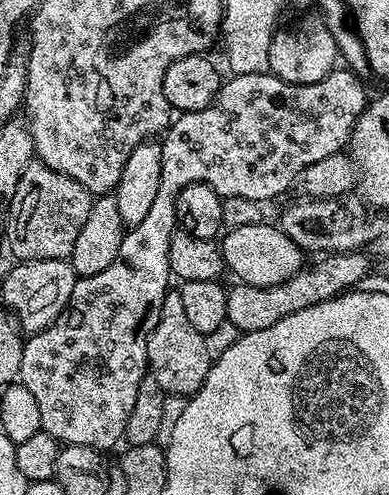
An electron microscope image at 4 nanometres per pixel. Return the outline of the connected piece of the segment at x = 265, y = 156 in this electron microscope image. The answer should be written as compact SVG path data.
M334 69L329 75L314 84L290 84L288 81L281 80L280 77L267 73L248 73L247 75L234 75L223 82L222 87L218 90L218 95L214 98L213 105L200 109L199 111L183 111L171 122L161 136L160 142L162 152L160 153L160 187L156 189L156 198L152 201L152 206L148 208L148 213L144 216L144 221L140 225L129 228L123 234L120 241L120 253L116 253L116 261L108 265L95 275L81 276L75 282L72 289L72 297L68 297L68 305L40 333L29 336L24 345L24 357L20 361L20 373L18 379L26 386L32 396L36 397L37 408L40 409L40 421L42 422L41 430L48 432L54 439L57 439L62 445L80 445L81 447L90 447L93 451L106 453L109 447L114 447L119 442L123 442L126 426L128 425L128 413L132 413L132 405L136 402L136 389L140 389L140 381L148 374L146 358L148 357L148 337L152 329L156 329L156 321L160 321L160 309L164 309L164 297L167 291L172 287L172 276L170 266L168 265L168 245L171 237L176 230L176 197L180 189L184 189L193 183L207 183L216 194L223 197L252 197L252 201L262 203L266 199L274 199L277 195L282 195L291 186L297 184L298 177L308 165L316 161L324 161L324 157L337 155L349 144L350 134L354 131L354 122L362 116L363 109L366 108L368 94L362 88L362 83L350 71L340 71Z

